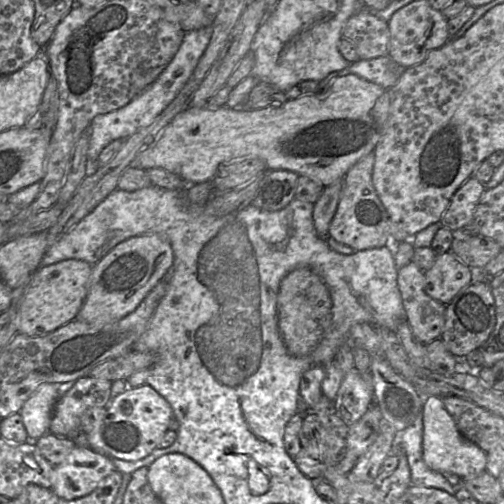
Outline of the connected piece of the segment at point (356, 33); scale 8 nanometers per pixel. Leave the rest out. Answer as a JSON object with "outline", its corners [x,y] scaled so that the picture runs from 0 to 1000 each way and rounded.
{"outline":[[[716,18],[690,38],[679,69],[702,87],[712,119],[760,113],[772,105],[770,44],[730,18]]]}

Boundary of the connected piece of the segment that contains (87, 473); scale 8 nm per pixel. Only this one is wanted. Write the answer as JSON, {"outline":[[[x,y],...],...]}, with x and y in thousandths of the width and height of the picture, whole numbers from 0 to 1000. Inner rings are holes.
{"outline":[[[151,885],[121,921],[109,925],[101,970],[115,986],[133,994],[161,988],[187,974],[226,933],[230,929],[216,905],[181,887]]]}

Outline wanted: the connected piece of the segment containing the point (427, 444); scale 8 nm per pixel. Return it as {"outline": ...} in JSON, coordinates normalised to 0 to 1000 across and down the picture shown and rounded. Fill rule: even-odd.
{"outline":[[[851,786],[839,800],[839,913],[861,935],[897,938],[913,950],[935,950],[964,935],[966,905],[950,885],[925,871],[907,851],[897,827],[881,808],[877,790]]]}

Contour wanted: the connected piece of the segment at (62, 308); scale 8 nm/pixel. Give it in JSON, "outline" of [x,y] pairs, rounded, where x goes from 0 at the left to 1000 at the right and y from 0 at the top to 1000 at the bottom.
{"outline":[[[149,514],[77,530],[62,548],[36,623],[36,661],[81,669],[145,637],[163,611],[185,526]]]}

